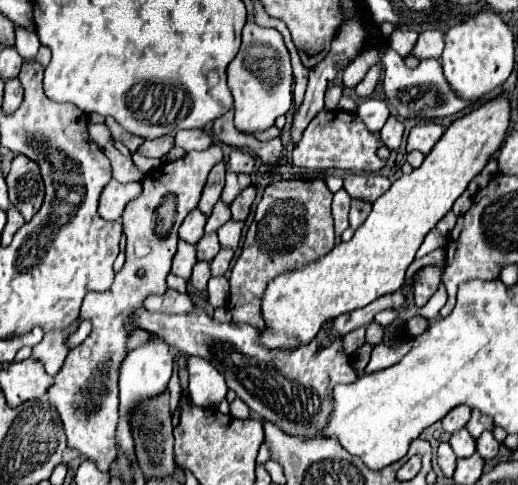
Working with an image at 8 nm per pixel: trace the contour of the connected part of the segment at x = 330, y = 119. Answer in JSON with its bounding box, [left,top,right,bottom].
[293,111,385,171]

